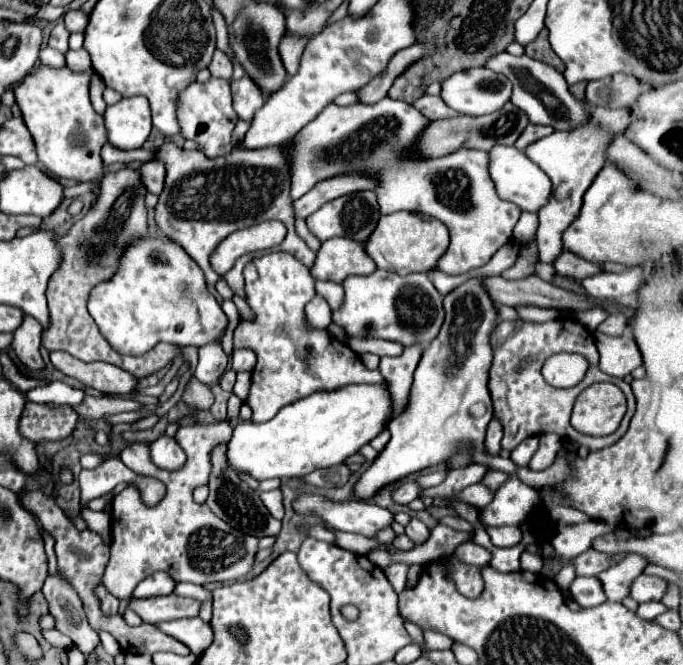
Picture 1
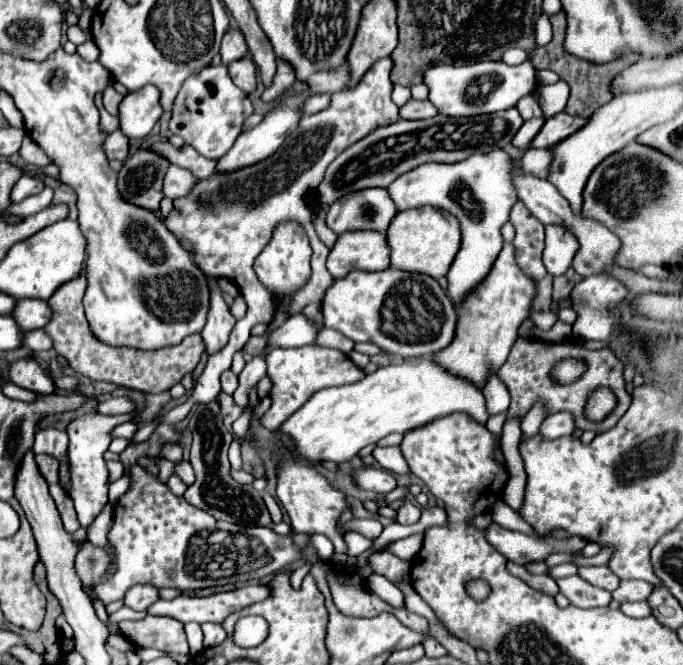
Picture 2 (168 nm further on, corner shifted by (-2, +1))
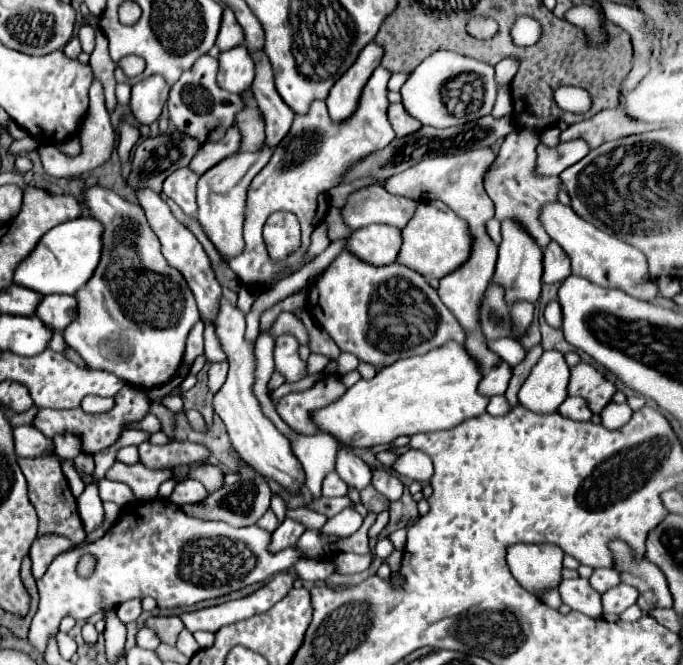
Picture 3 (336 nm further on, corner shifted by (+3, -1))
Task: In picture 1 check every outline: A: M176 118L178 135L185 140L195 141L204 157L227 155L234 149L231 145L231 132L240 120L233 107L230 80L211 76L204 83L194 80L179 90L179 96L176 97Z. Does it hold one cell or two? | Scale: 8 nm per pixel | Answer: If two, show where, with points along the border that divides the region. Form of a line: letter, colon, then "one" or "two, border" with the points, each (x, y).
A: one

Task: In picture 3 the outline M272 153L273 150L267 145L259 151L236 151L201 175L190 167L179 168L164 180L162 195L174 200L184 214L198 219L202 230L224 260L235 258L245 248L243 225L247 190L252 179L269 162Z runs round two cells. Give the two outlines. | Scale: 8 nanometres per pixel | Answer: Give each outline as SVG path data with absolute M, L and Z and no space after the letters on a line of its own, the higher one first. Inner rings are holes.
M263 145L259 151L236 151L205 171L198 179L196 192L198 208L195 218L224 260L235 258L244 251L243 225L247 190L252 179L269 162L272 153L273 150L267 145Z
M190 167L179 168L163 182L162 195L174 200L187 216L195 217L197 213L197 183L200 175Z

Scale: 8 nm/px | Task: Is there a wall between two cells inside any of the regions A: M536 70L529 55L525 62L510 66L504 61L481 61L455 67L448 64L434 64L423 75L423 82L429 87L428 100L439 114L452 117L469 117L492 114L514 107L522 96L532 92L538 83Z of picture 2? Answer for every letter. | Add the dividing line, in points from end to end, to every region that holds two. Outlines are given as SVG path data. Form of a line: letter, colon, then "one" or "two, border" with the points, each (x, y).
A: one

